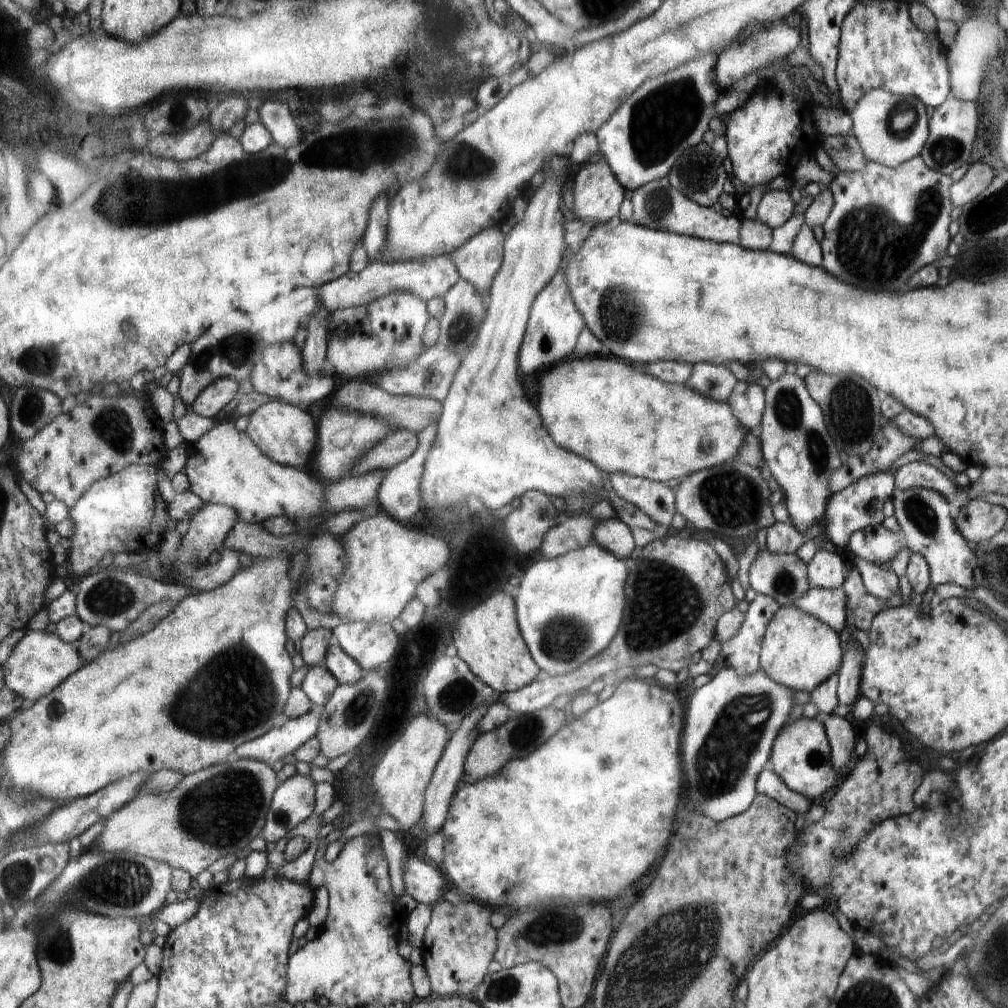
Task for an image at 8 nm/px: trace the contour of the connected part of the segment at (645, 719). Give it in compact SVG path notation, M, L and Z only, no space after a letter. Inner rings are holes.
M639 678L622 679L616 684L616 690L611 698L599 702L592 710L588 710L580 718L572 718L573 724L563 726L554 736L536 749L530 756L520 759L512 759L497 774L497 777L488 777L481 782L462 782L458 785L455 795L452 797L450 808L447 812L445 823L442 826L445 834L445 853L441 869L444 876L463 898L471 899L488 906L514 906L518 910L534 908L540 902L552 900L552 898L568 898L568 900L590 900L590 902L608 902L620 896L628 886L638 882L650 866L664 854L664 848L668 846L672 832L674 832L674 814L676 804L680 802L680 796L685 792L685 771L678 770L678 732L684 736L684 708L678 706L678 698L668 692L668 688L662 688L658 684L648 684Z

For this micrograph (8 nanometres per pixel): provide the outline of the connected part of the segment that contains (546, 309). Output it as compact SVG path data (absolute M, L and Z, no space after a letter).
M561 268L561 272L558 272L553 280L537 294L537 300L533 302L533 308L530 309L528 328L519 358L522 374L526 376L542 368L548 368L552 364L555 366L568 359L568 356L572 356L582 329L588 325L584 315L573 301L564 272L565 268Z

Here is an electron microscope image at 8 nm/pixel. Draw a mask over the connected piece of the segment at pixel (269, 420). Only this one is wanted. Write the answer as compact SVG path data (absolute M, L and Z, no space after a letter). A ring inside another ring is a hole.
M272 400L257 408L250 415L250 423L246 432L274 462L291 467L308 468L310 460L312 460L310 454L312 454L316 442L320 442L316 436L316 424L314 424L312 416L306 412L306 408L280 400Z

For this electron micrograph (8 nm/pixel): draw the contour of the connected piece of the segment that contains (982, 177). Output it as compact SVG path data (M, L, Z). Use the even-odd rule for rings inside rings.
M983 163L970 164L965 176L954 182L952 188L953 202L957 206L964 206L979 195L996 176L992 167Z

